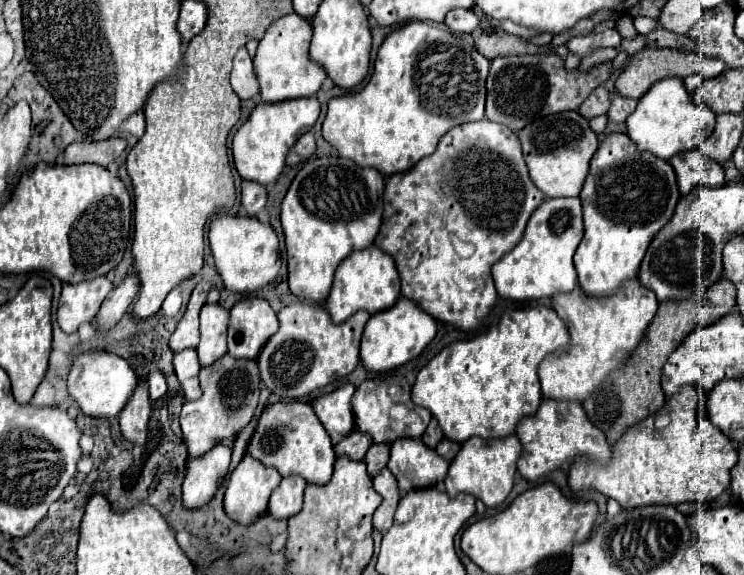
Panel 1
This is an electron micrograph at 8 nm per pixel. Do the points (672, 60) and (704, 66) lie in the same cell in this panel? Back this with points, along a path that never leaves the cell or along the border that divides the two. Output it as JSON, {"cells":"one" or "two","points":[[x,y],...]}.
{"cells":"one","points":[[699,65]]}

